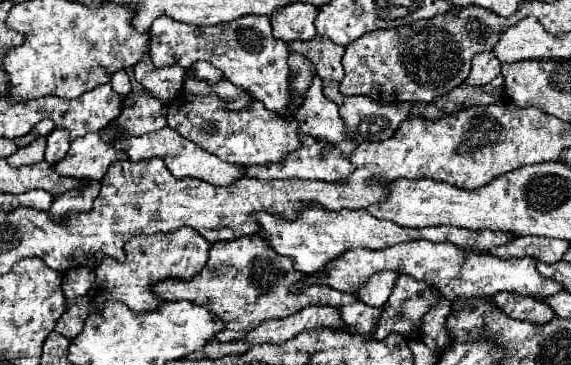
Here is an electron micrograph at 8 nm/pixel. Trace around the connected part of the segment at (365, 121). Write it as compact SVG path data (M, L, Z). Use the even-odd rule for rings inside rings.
M337 82L323 84L323 94L339 106L339 114L341 114L341 118L347 124L349 138L353 138L359 144L361 142L381 142L381 140L391 138L395 134L395 130L399 128L399 124L409 118L411 108L413 108L413 102L381 104L381 102L375 102L375 100L371 100L367 96L345 96L345 94L339 92L339 84Z

